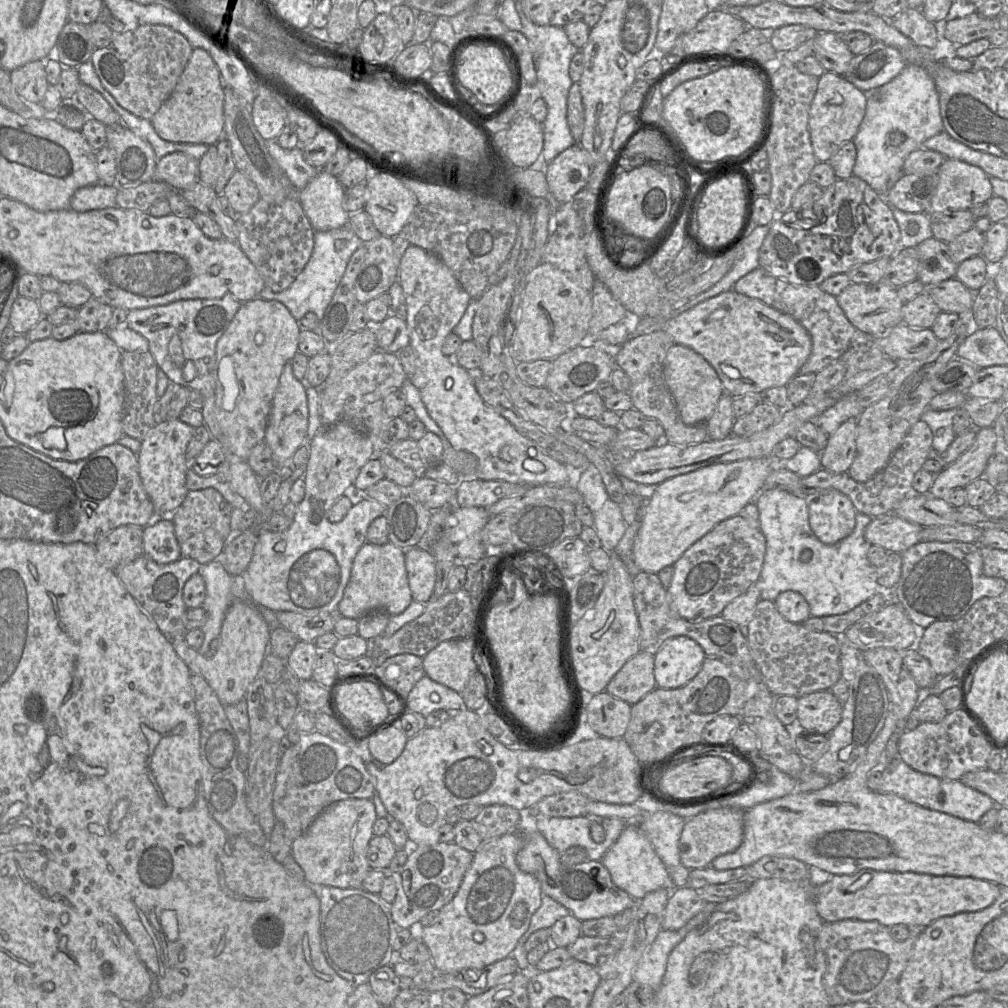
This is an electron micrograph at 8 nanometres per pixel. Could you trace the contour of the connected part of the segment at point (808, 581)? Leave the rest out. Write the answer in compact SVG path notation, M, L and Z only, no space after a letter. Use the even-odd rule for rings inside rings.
M774 488L760 492L754 500L759 512L759 528L766 540L766 551L759 579L754 583L760 590L760 598L775 601L784 591L801 593L814 617L840 615L851 611L880 591L876 580L876 569L870 565L867 552L871 547L864 537L865 529L873 519L857 513L853 532L834 545L826 545L812 532L809 525L807 499L798 497L790 491Z

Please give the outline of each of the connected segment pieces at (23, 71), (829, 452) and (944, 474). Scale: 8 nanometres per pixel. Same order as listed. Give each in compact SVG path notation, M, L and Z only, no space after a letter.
M45 60L32 61L10 71L10 79L21 97L30 102L42 103L48 88Z
M851 418L840 425L830 436L820 454L821 467L831 473L845 473L856 455L857 418Z
M993 427L977 429L975 442L955 462L935 475L929 495L945 498L953 490L964 488L983 476L995 454L996 433Z

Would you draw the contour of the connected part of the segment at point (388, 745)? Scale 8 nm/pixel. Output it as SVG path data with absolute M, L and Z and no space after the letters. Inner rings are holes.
M393 726L368 736L363 742L367 741L368 749L374 758L388 765L402 754L407 740L400 727Z

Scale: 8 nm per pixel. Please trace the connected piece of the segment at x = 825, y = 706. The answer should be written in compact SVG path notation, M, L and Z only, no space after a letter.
M830 690L798 698L796 728L828 735L840 722L843 705Z

